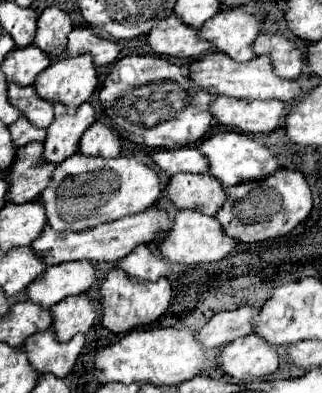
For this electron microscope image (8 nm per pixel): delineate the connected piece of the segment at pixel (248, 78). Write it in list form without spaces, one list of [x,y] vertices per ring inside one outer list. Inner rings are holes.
[[[209,53],[189,65],[191,81],[197,87],[207,89],[211,95],[227,95],[227,97],[237,97],[237,99],[279,99],[279,101],[291,101],[301,95],[299,81],[289,81],[289,79],[279,79],[273,73],[271,61],[267,57],[255,57],[251,61],[239,63],[229,59],[223,53]]]

